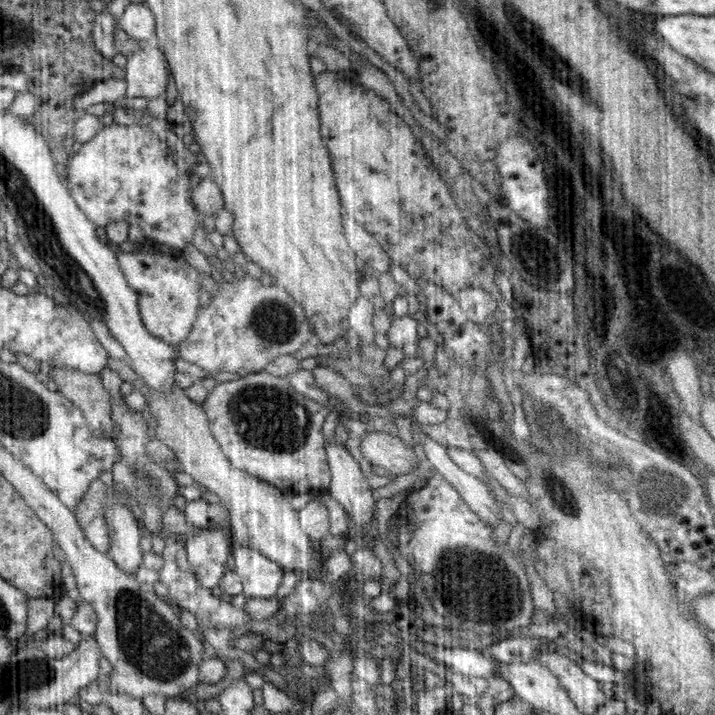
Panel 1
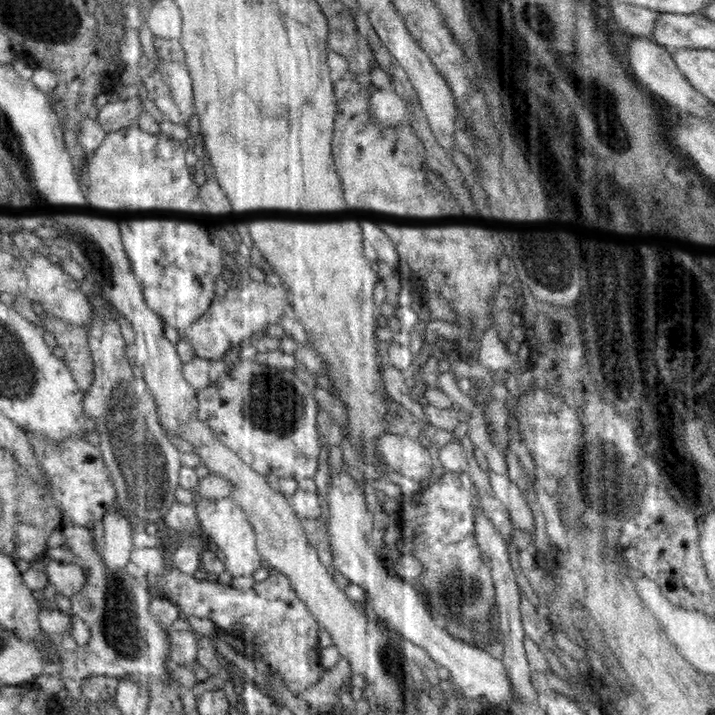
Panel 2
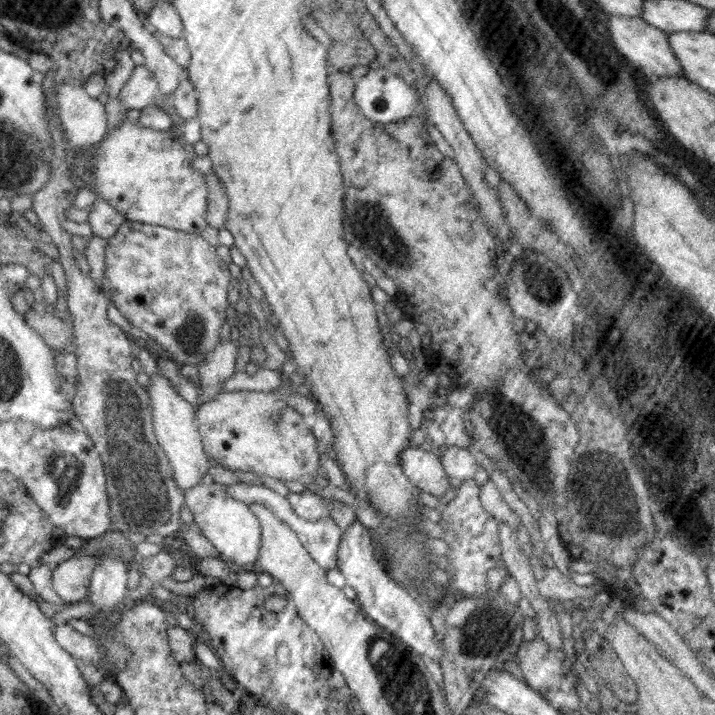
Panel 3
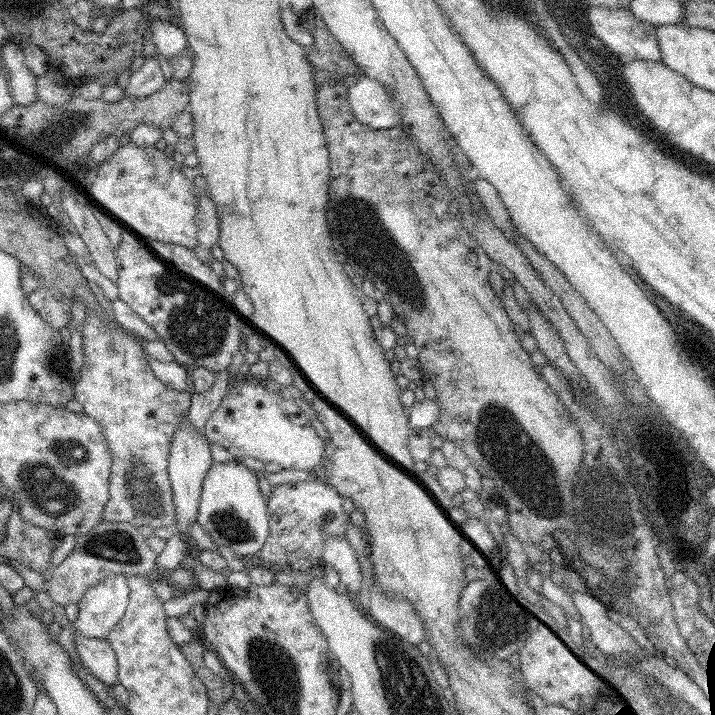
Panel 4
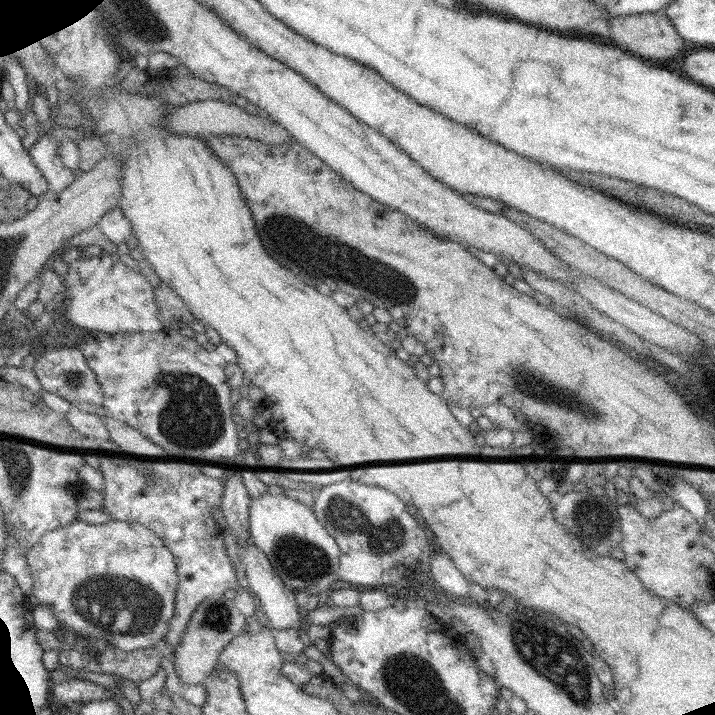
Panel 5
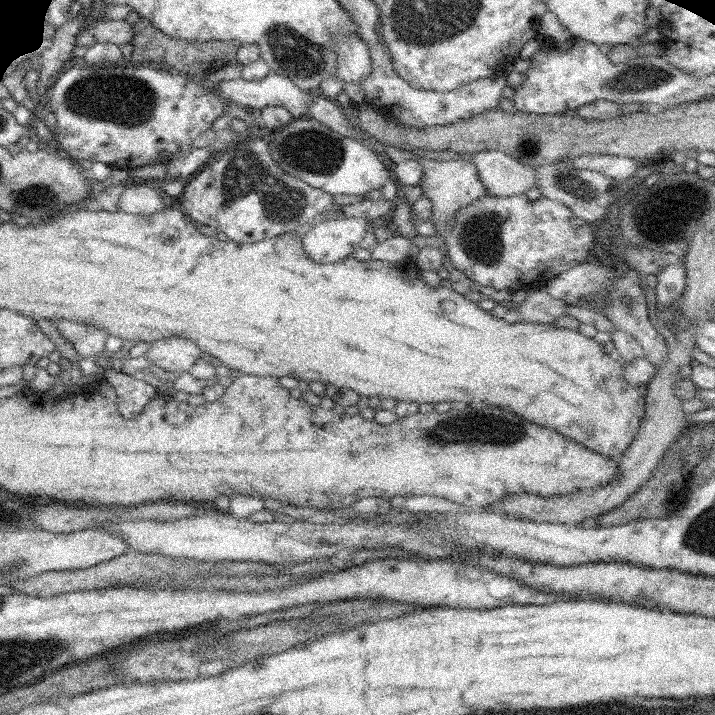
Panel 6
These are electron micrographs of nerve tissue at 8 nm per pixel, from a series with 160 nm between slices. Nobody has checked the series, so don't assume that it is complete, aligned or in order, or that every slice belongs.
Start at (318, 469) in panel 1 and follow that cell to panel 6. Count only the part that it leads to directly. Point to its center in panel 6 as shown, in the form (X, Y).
(335, 238)

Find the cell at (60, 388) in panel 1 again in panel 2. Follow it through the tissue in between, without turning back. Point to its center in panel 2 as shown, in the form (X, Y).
(78, 360)

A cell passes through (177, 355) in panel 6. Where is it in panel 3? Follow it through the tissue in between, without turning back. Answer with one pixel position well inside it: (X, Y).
(422, 468)

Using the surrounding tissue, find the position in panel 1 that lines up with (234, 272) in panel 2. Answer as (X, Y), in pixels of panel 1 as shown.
(228, 302)

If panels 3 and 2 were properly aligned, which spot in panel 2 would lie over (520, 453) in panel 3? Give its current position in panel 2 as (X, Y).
(521, 443)

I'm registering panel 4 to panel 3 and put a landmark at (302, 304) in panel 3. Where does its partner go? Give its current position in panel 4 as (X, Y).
(295, 312)

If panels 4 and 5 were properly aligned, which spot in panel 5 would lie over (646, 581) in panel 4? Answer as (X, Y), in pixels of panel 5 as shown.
(714, 449)

